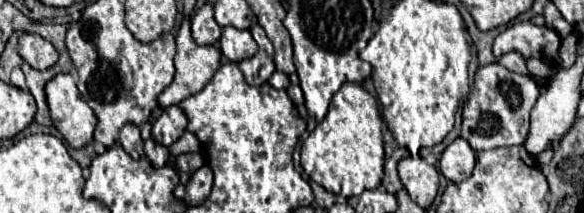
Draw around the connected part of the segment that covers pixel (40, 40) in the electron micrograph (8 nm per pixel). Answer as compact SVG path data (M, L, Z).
M36 33L20 35L18 53L32 69L38 69L38 71L46 71L58 61L58 53L52 47L52 43Z

